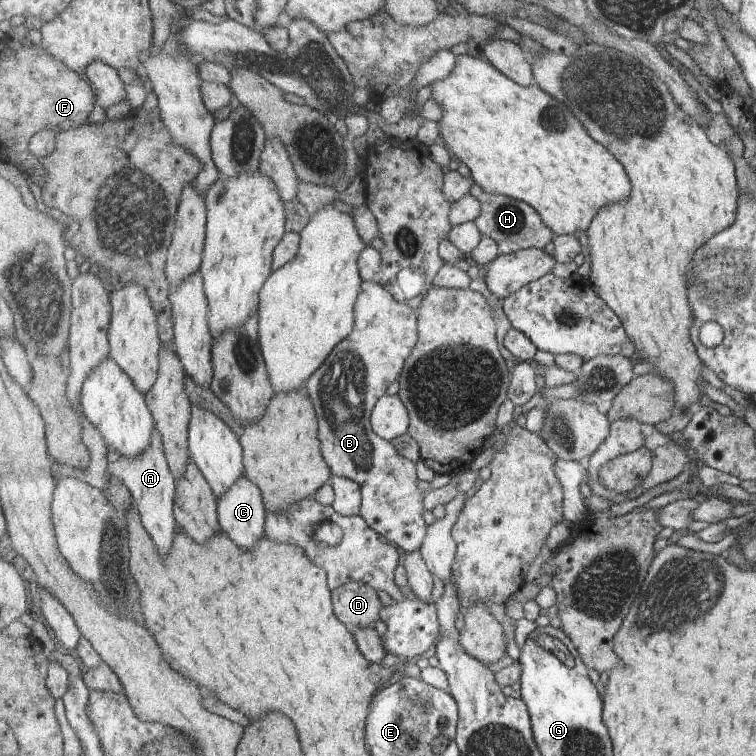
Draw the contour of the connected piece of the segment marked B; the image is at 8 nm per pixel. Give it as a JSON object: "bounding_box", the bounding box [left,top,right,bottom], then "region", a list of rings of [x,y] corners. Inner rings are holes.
{"bounding_box":[305,280,428,554],"region":[[[373,280],[371,282],[363,283],[363,292],[359,294],[359,300],[356,304],[355,312],[356,323],[354,326],[354,332],[351,333],[349,338],[346,338],[333,352],[331,356],[326,360],[324,369],[319,370],[315,373],[314,376],[311,376],[310,380],[306,382],[305,386],[308,389],[308,392],[314,402],[315,410],[319,418],[319,436],[322,440],[322,454],[326,458],[327,464],[330,466],[332,474],[339,474],[339,476],[345,476],[345,478],[351,478],[355,482],[359,483],[361,486],[362,492],[362,508],[360,515],[366,519],[368,523],[379,534],[383,534],[384,537],[387,537],[387,540],[395,546],[399,546],[403,554],[413,554],[417,550],[422,548],[424,539],[426,538],[428,525],[425,524],[423,516],[425,516],[425,506],[423,506],[423,492],[419,489],[419,476],[417,476],[417,464],[411,460],[401,456],[397,452],[397,448],[391,444],[387,439],[381,438],[374,430],[370,421],[372,410],[374,409],[375,404],[379,402],[379,399],[385,395],[387,388],[391,382],[395,382],[401,374],[401,370],[405,366],[405,361],[411,356],[411,352],[415,348],[415,345],[418,341],[418,309],[415,309],[412,306],[409,306],[407,303],[403,303],[394,297],[394,294],[391,294],[391,291],[388,291],[386,288],[381,286],[381,283],[378,280]]]}

